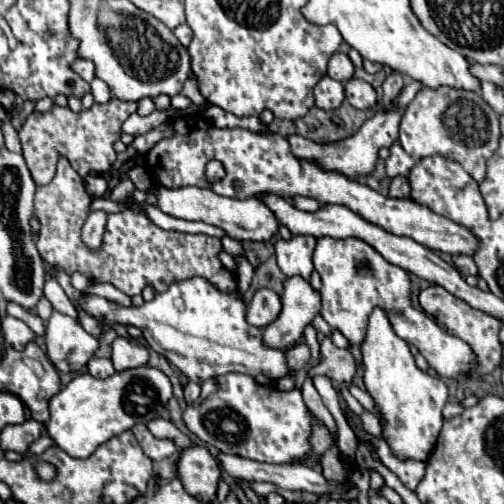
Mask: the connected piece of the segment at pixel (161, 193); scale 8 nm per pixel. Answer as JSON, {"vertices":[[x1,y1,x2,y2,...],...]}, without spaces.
{"vertices":[[154,187,154,193,158,195,158,207,180,219,188,221,204,221,214,227,224,229,224,233,236,241,268,241,278,233,278,219,270,209,266,209,266,203,260,199,230,199,230,197,220,197,210,189,200,189,200,187,182,187,182,189,164,189,164,187]]}

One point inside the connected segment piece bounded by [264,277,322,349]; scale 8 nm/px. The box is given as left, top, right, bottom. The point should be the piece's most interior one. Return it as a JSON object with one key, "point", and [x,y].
{"point":[300,301]}

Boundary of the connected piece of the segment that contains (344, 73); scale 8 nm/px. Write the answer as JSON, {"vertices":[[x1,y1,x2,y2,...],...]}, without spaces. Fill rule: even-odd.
{"vertices":[[336,53,334,57,330,57,330,63,328,63,328,75,340,83,346,83,348,79,352,79,352,73,354,73,354,65,352,61,348,59,346,53]]}

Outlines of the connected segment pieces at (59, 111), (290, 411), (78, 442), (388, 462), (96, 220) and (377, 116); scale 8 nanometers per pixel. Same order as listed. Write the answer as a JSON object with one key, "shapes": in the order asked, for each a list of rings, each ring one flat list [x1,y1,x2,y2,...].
{"shapes":[[[112,97,108,103,104,105,94,103,90,109,82,109,80,113,74,113,70,107,54,105,46,113,34,111,32,115,28,115,22,127,18,129,18,135,22,143,22,155,26,159,30,175,34,177,34,183,38,187,50,183,60,157,66,157,70,163,84,163,84,175,90,171,96,171,96,173,108,171,116,161,112,143,120,139,122,123,132,113,136,113,136,109,138,109,138,103]],[[226,373,220,377,212,377,202,383,202,393,198,401,186,407,182,413,182,419,186,427,206,445,216,447,222,453,254,459,254,461,266,461,266,463,292,463,296,459,302,459,308,455,308,435,310,435,310,413,308,407,302,401,300,389,292,391,278,391,272,385,260,385,254,377,244,373]],[[150,365,124,369,106,379,96,379,90,373,84,373,74,377,50,399,50,421,46,423,46,433,68,455,84,459,110,437,124,433,136,423,148,423,150,419,160,417,170,399,170,379]],[[364,433,366,439,372,439,380,461,394,473,398,475,398,479,404,483,404,487,408,487,410,491,416,491,418,481,422,481,424,473,426,473,426,461,402,461,400,457,394,457,394,451,390,449,390,445,386,445,386,441,376,439,368,433]],[[92,211,82,227,82,241,88,245,88,249,98,251,102,247,102,235,106,227,106,213,104,211]],[[410,81,404,85,402,93,398,95,398,101,394,101,394,105,390,109,384,109,380,107,378,113,374,113,374,117,370,121,366,121,362,125,362,129,358,133,354,133,352,137,340,141,340,143,330,143,330,145,318,145,314,141,308,141,300,135,293,134,288,137,290,145,292,145,292,151,296,157,302,157,302,159,314,159,318,161,324,169,328,171,338,171,338,173,344,173,352,179,358,179,358,177,364,177,366,173,370,173,378,161,378,151,382,147,390,147,396,139,398,139,398,123,402,119,402,113,406,111,406,105,414,99,414,95,422,89,424,85,420,81]]]}

